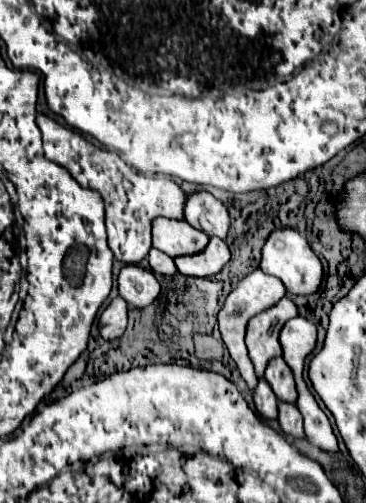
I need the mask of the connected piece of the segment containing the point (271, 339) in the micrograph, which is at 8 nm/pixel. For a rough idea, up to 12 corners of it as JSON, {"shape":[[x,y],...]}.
{"shape":[[288,297],[248,323],[246,347],[258,377],[282,355],[280,329],[298,315]]}

